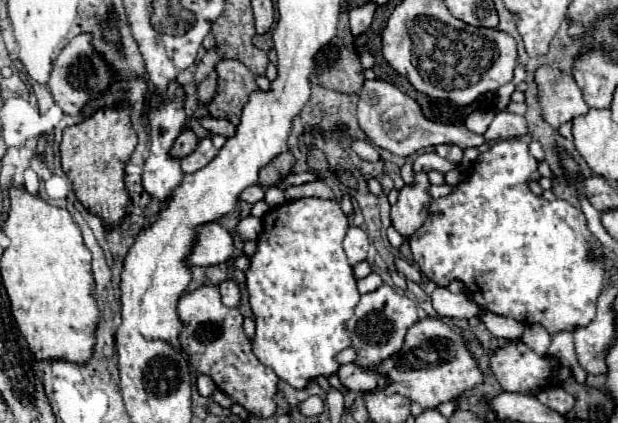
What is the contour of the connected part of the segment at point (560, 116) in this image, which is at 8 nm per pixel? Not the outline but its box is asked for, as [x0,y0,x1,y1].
[535,66,589,128]

